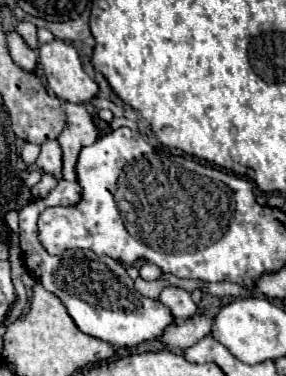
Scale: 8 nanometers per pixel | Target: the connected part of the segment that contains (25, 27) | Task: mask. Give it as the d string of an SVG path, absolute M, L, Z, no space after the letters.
M18 22L16 32L24 38L24 42L32 48L38 50L38 40L36 40L36 26L32 22Z

